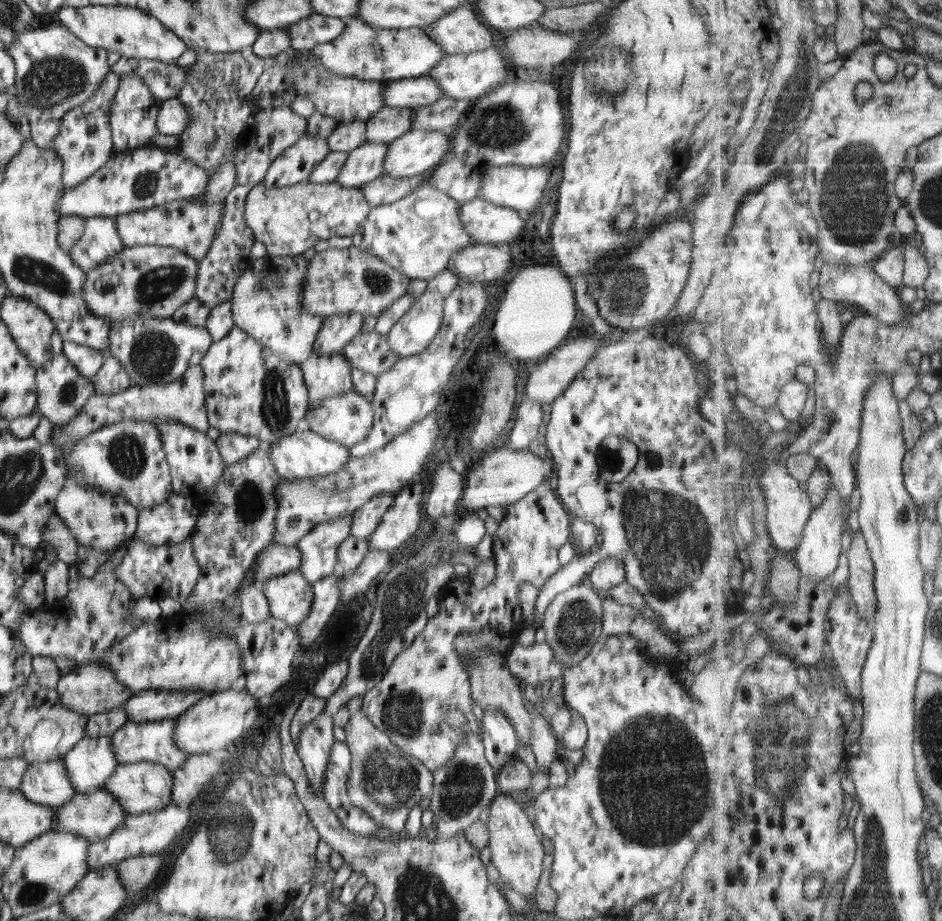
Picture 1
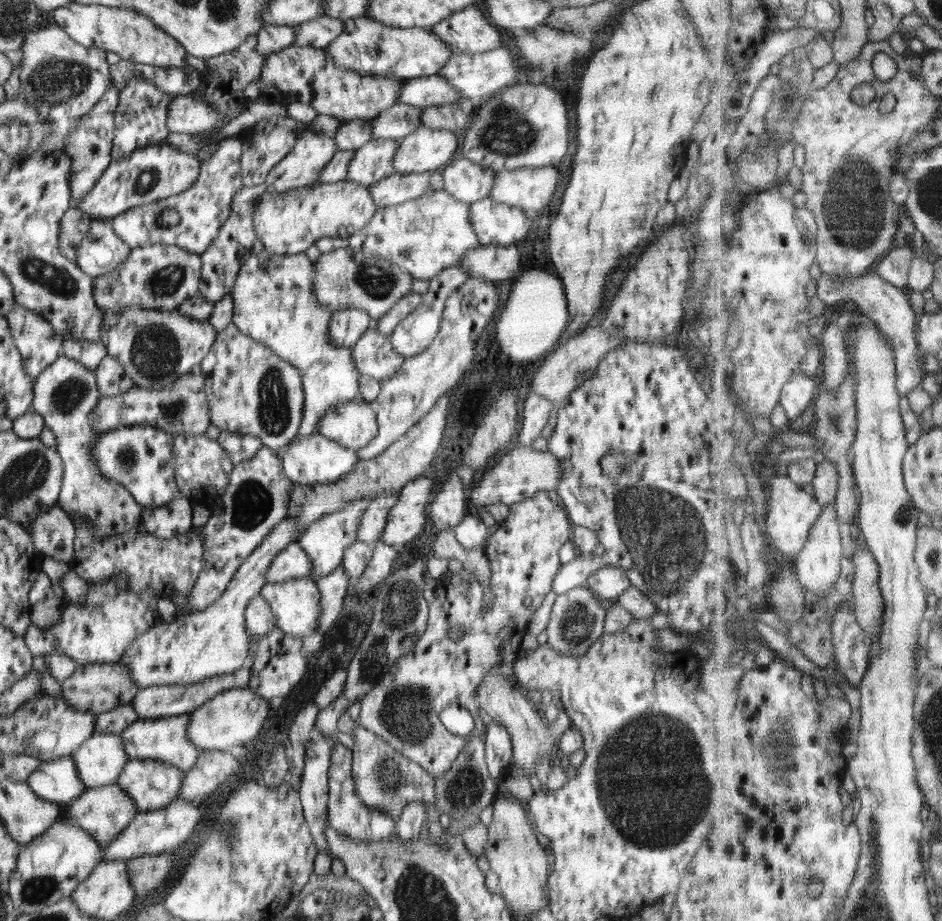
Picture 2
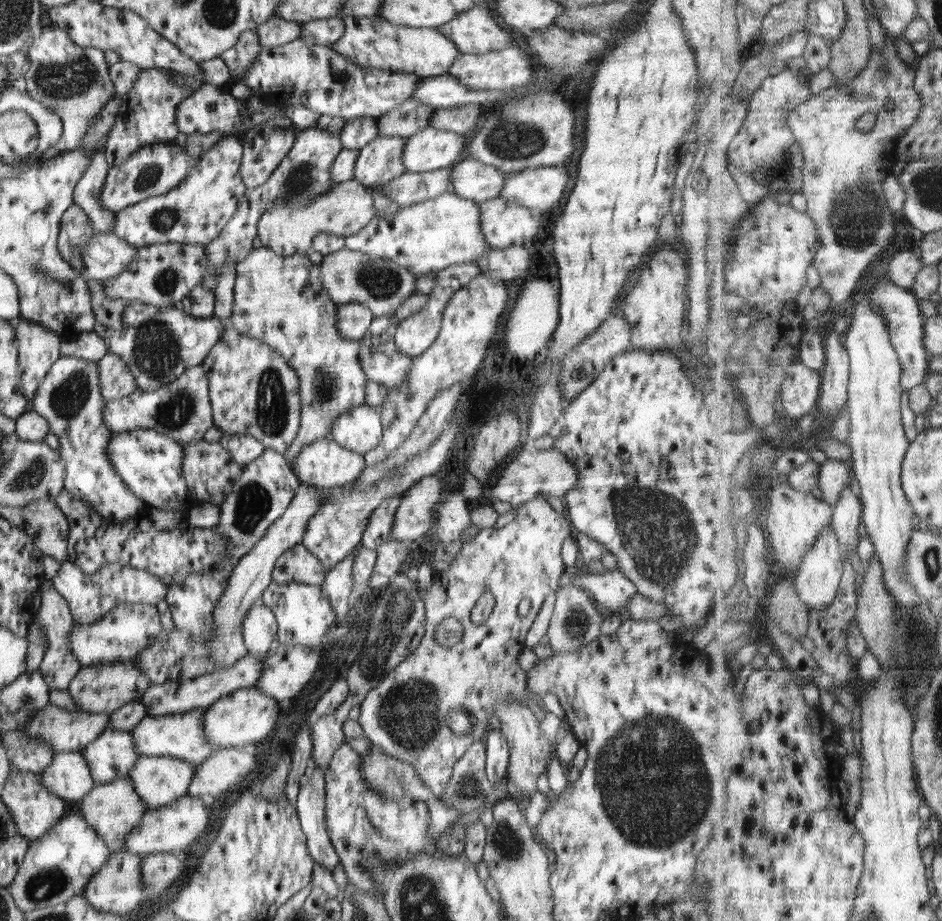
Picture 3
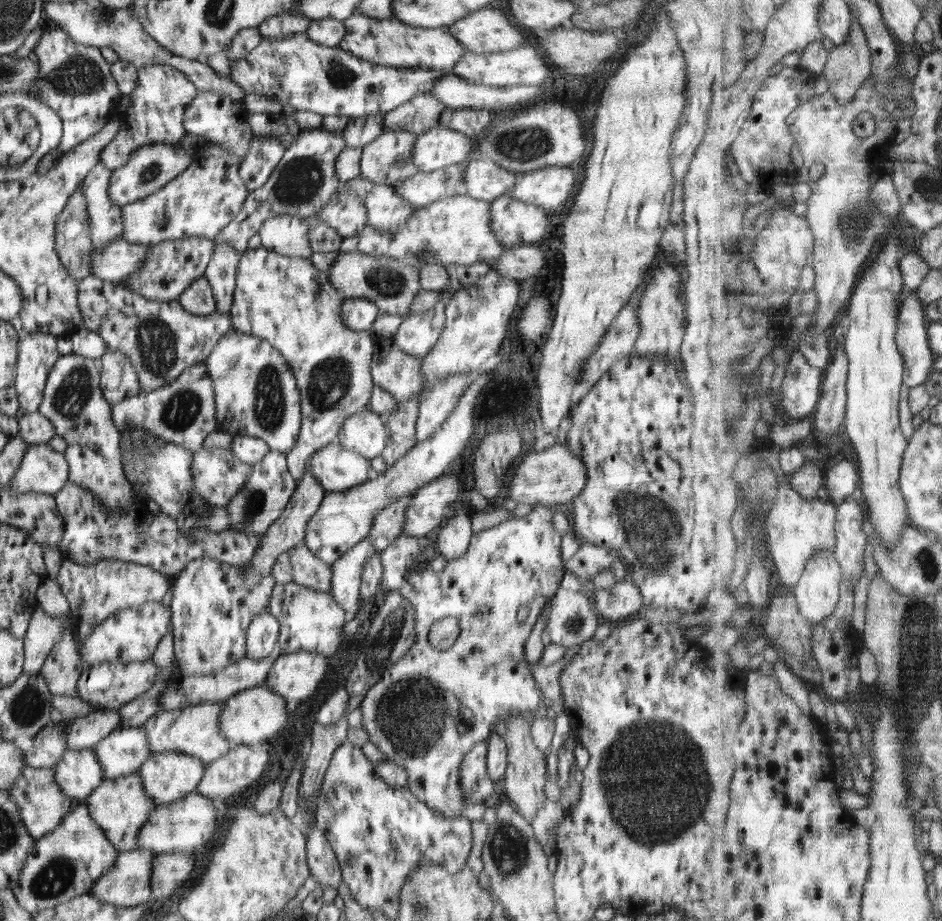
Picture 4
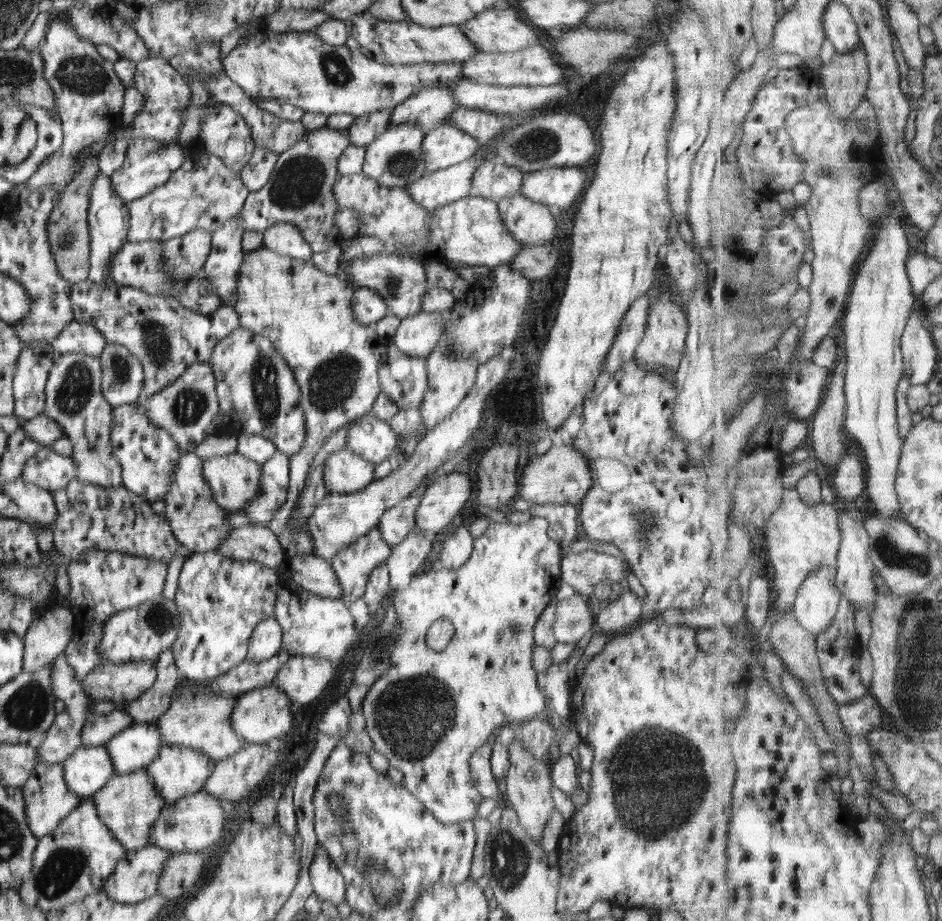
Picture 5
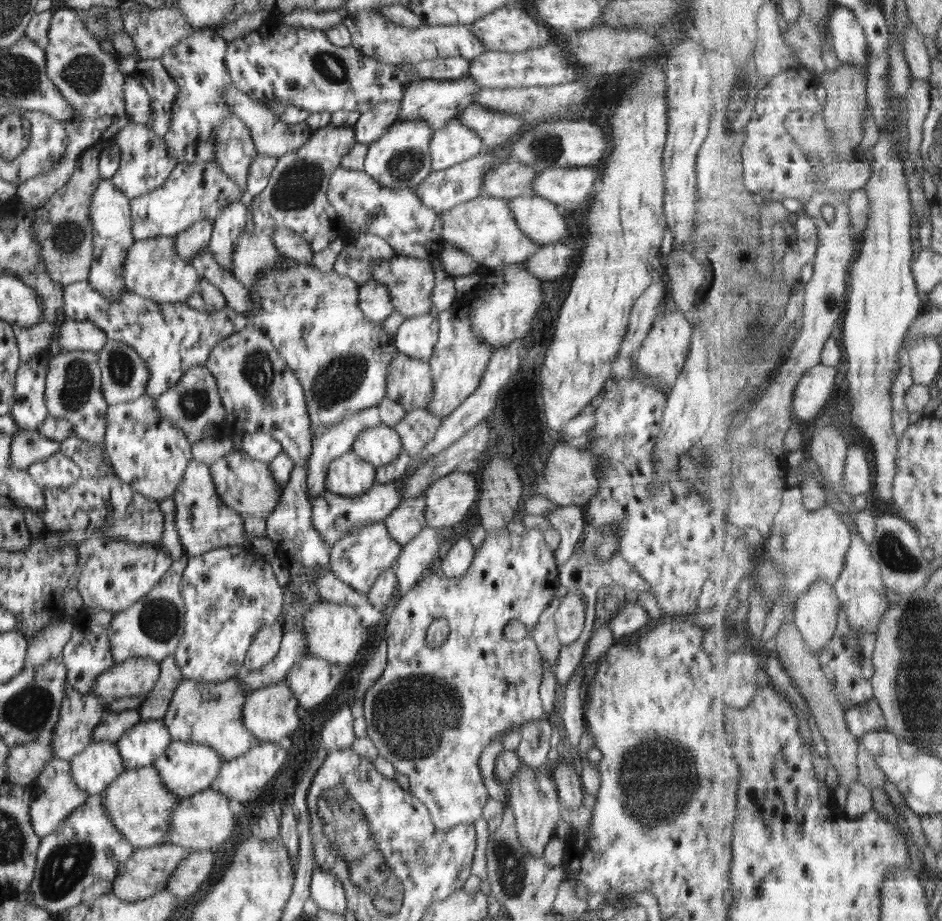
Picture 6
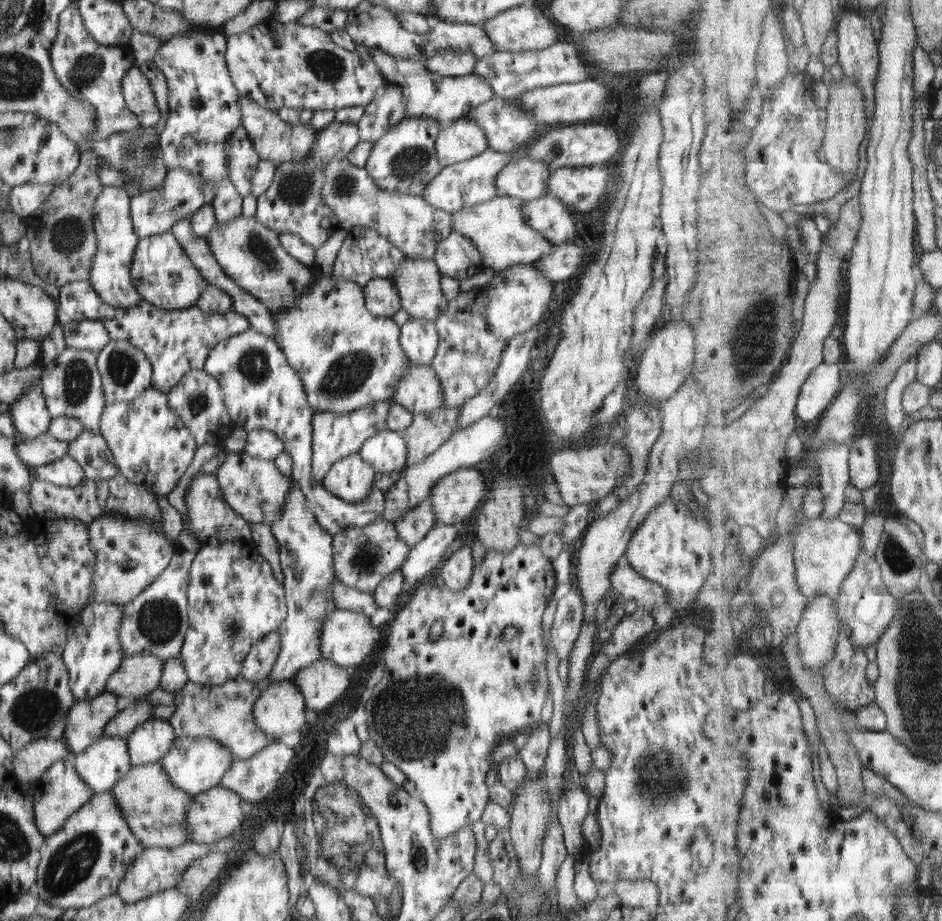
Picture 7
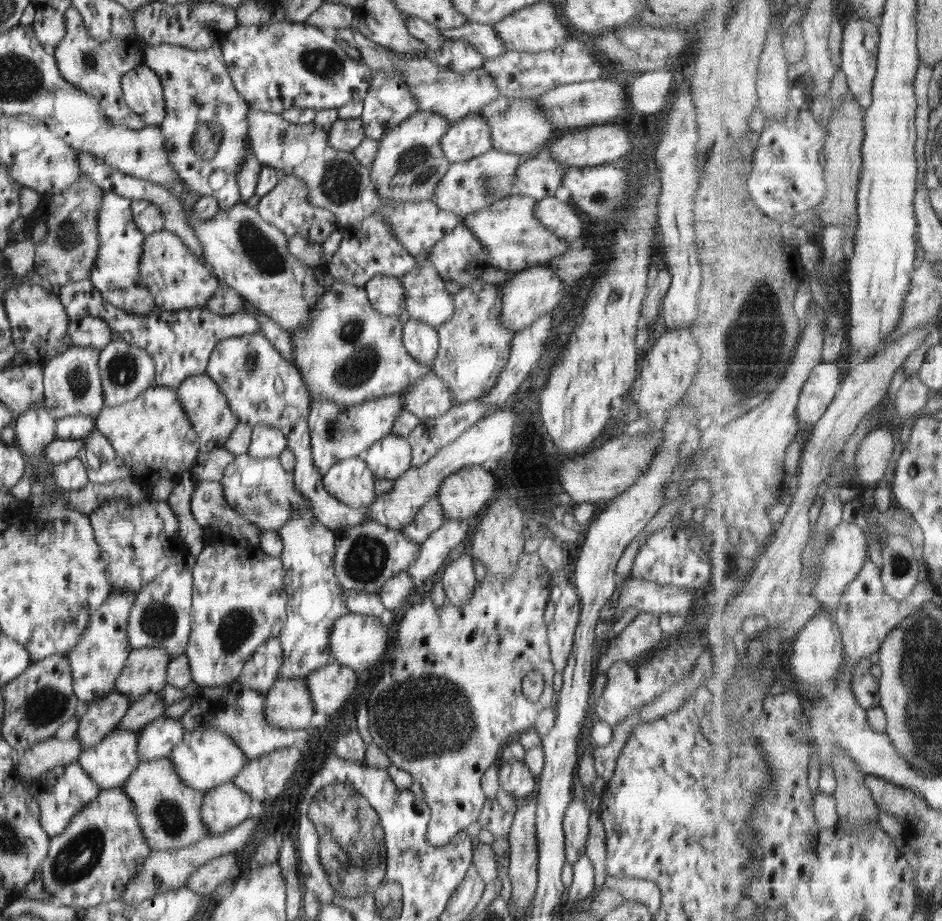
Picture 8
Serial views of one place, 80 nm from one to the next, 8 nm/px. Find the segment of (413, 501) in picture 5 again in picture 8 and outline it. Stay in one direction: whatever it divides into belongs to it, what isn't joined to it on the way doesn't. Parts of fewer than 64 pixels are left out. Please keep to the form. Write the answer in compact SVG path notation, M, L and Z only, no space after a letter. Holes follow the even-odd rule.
M437 497L428 499L428 502L424 506L421 506L420 511L416 513L416 517L414 517L408 526L405 526L402 532L410 540L422 544L446 521L440 507L441 504Z

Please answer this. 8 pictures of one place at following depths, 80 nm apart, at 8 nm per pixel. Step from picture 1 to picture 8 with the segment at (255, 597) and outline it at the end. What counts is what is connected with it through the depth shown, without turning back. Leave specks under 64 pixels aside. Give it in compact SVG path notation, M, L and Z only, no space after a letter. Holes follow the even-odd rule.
M270 637L252 653L237 681L246 688L266 695L279 678L283 650L279 637Z

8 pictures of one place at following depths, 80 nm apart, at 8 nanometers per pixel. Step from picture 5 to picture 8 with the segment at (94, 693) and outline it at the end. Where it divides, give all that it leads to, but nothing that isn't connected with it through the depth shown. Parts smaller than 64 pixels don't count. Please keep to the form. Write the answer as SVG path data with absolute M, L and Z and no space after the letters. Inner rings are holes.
M160 647L132 649L116 679L115 690L131 699L146 693L159 693L167 684L171 656Z

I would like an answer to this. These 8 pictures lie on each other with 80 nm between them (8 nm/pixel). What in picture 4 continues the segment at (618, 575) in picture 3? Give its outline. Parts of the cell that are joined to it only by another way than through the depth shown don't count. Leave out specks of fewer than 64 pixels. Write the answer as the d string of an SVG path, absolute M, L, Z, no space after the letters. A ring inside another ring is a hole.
M630 578L617 580L609 591L598 591L592 586L588 592L594 597L596 610L604 616L605 623L618 624L635 618L643 605L643 596Z

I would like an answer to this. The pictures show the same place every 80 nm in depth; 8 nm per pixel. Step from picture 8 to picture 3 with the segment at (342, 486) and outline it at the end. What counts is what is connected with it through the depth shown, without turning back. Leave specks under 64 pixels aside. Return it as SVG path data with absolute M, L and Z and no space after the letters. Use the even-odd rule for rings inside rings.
M331 438L320 439L308 446L303 446L293 462L293 473L302 483L317 486L327 492L345 484L352 484L367 467L365 458L352 448L338 444Z

